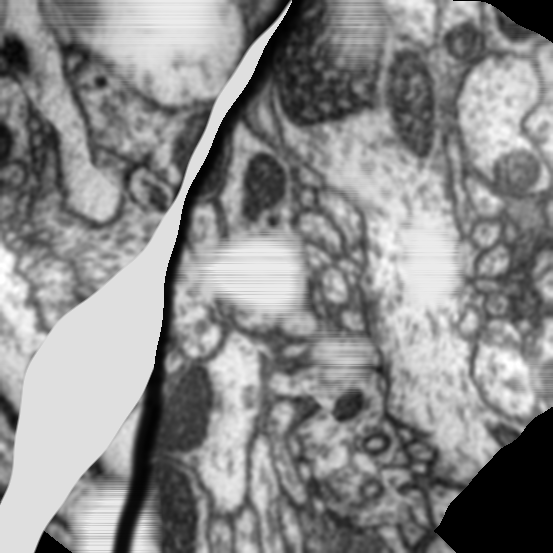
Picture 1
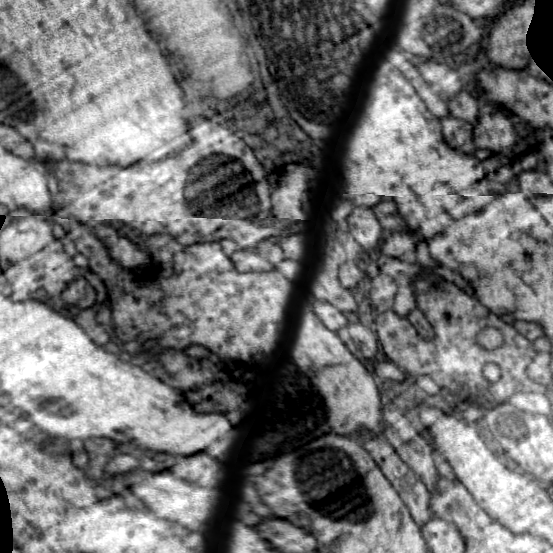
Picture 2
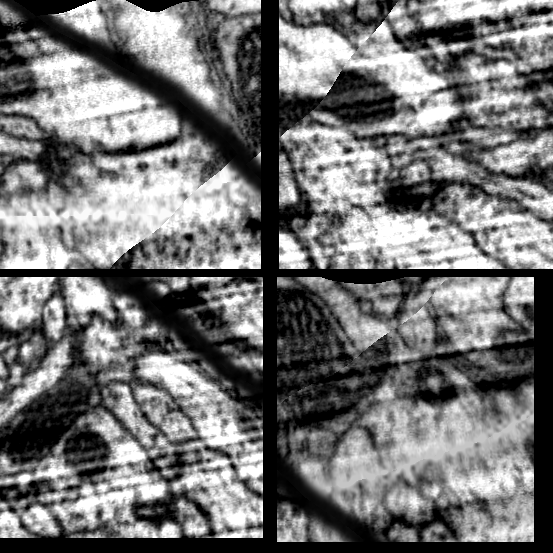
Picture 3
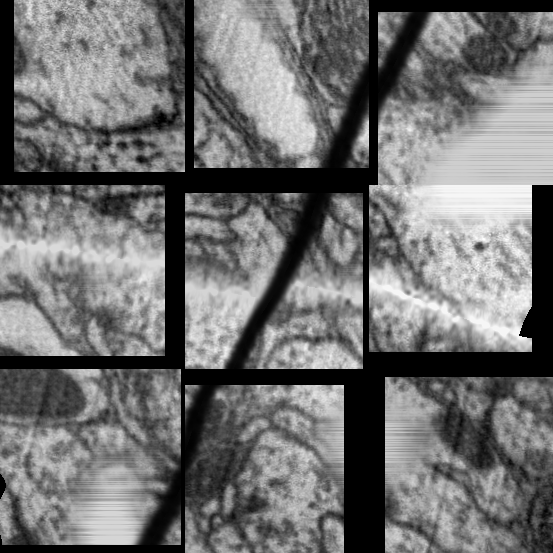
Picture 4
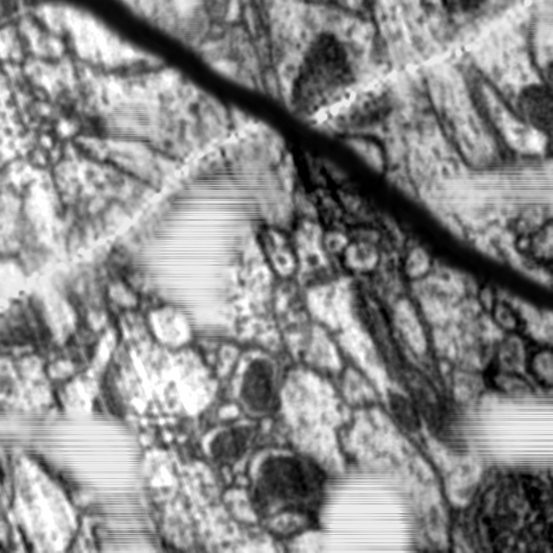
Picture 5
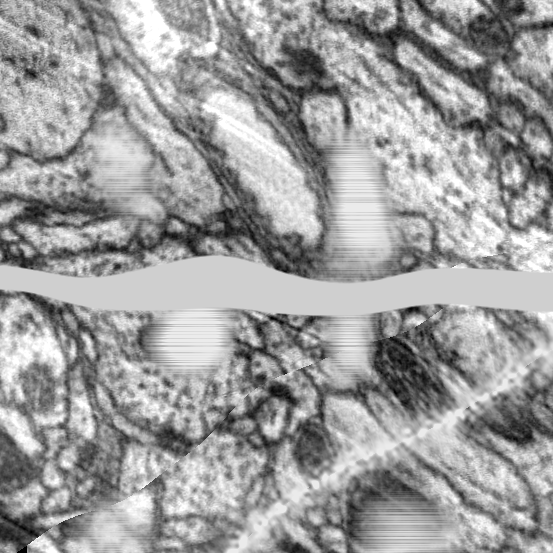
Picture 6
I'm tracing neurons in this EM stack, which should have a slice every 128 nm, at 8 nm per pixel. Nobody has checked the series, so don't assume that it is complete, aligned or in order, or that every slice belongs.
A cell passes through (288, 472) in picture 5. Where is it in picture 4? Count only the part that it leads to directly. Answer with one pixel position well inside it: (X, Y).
(411, 551)

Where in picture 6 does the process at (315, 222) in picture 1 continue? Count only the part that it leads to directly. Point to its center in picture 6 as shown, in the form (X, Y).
(414, 232)

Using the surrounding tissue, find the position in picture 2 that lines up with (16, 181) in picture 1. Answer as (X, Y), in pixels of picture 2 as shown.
(77, 303)

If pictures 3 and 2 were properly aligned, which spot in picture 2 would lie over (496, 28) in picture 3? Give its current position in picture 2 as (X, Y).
(196, 334)

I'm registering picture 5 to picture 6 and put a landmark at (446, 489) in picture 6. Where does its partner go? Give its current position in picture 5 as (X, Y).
(354, 463)

